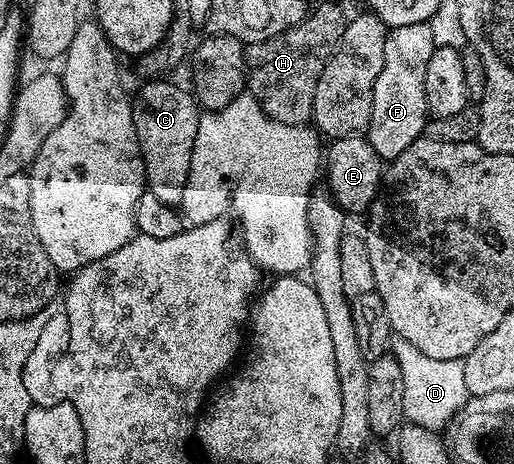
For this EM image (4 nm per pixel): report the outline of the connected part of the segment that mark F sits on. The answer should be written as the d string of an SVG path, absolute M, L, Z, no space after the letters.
M427 21L388 31L382 71L378 71L378 79L374 83L374 103L366 130L370 147L374 147L381 162L390 163L402 155L410 143L425 136L430 120L426 103L426 67L435 50L434 31Z

